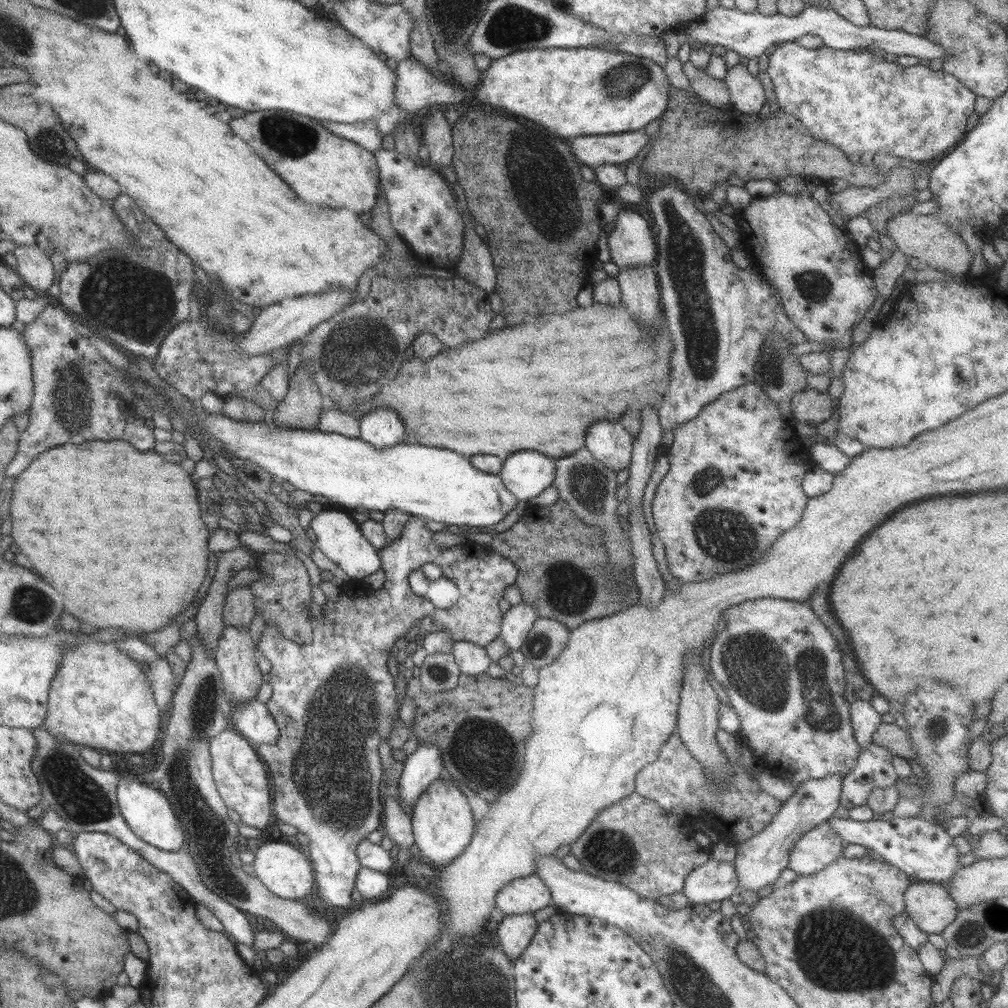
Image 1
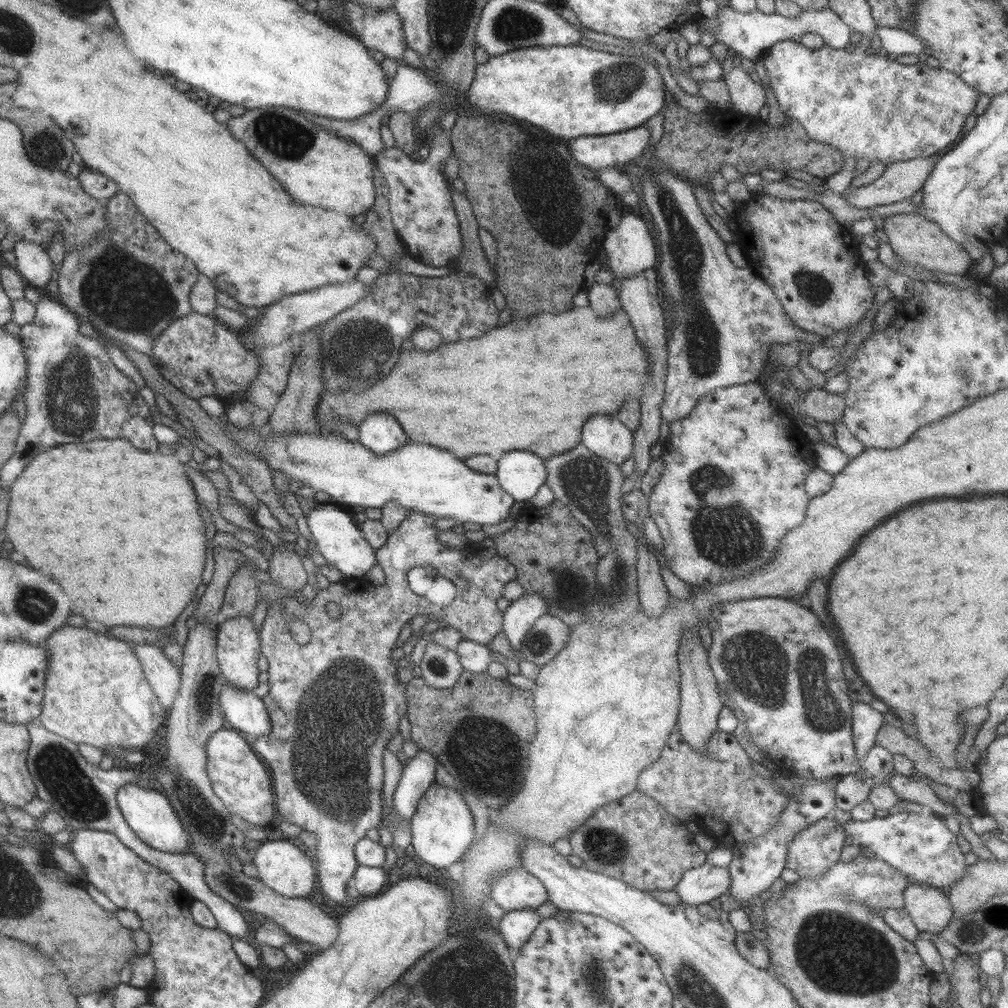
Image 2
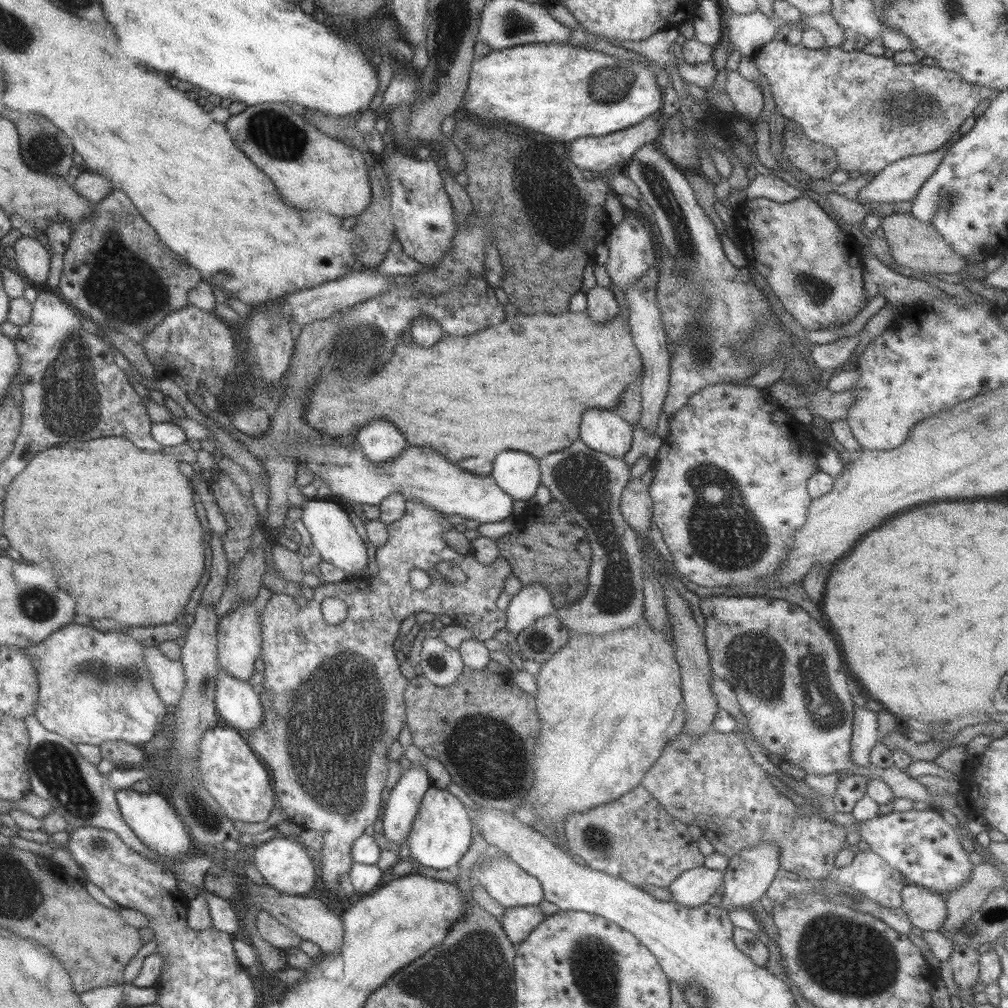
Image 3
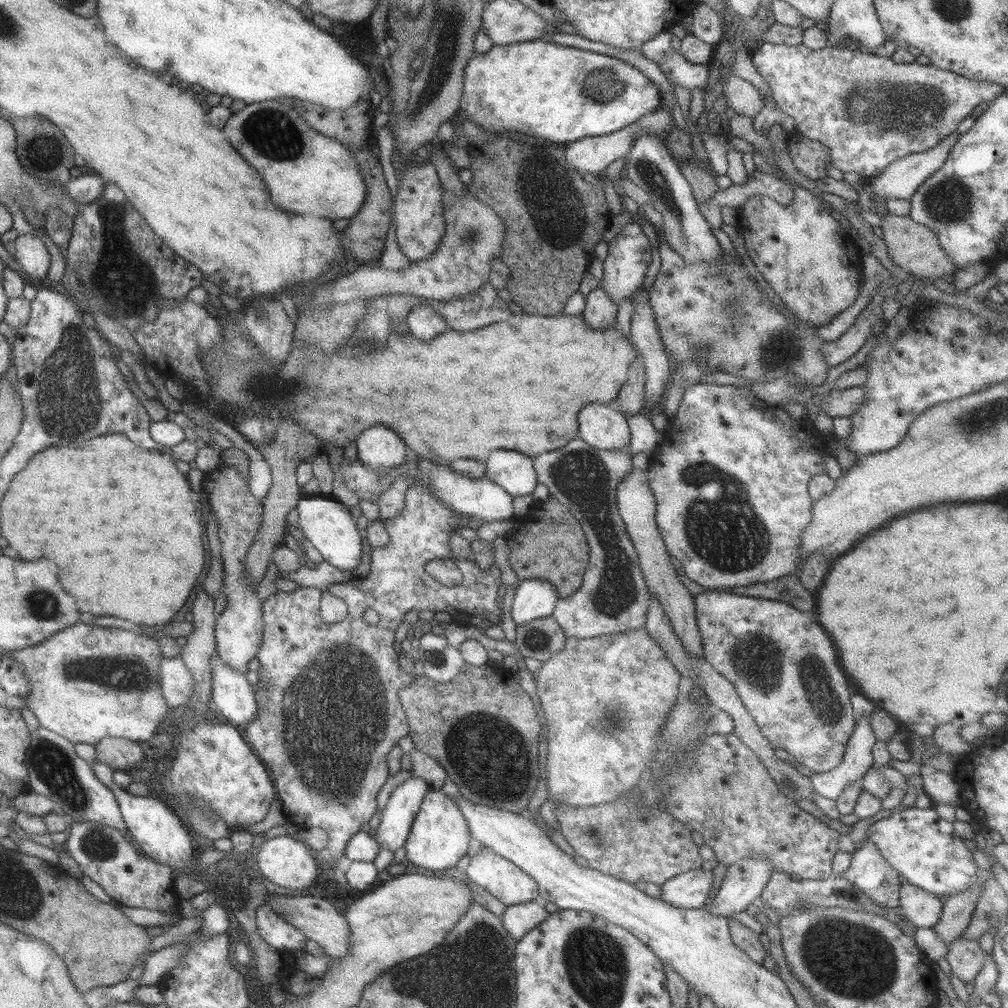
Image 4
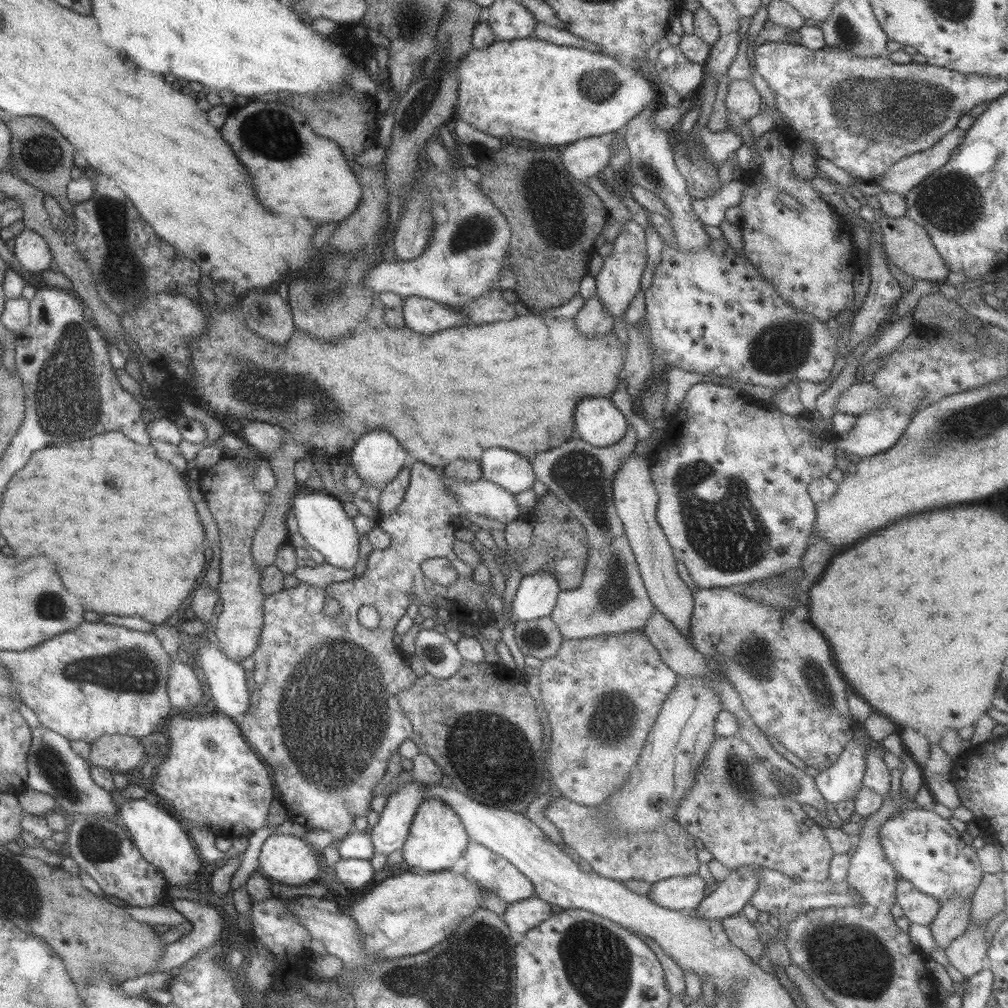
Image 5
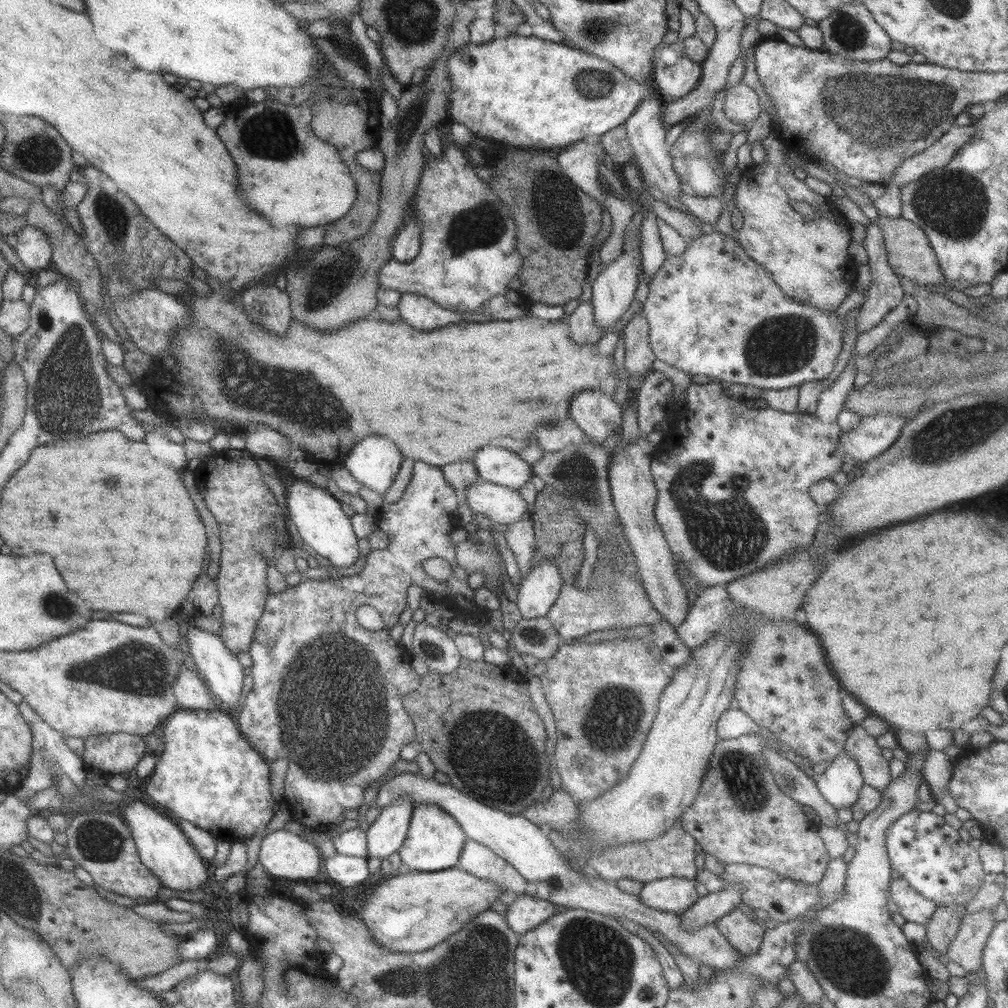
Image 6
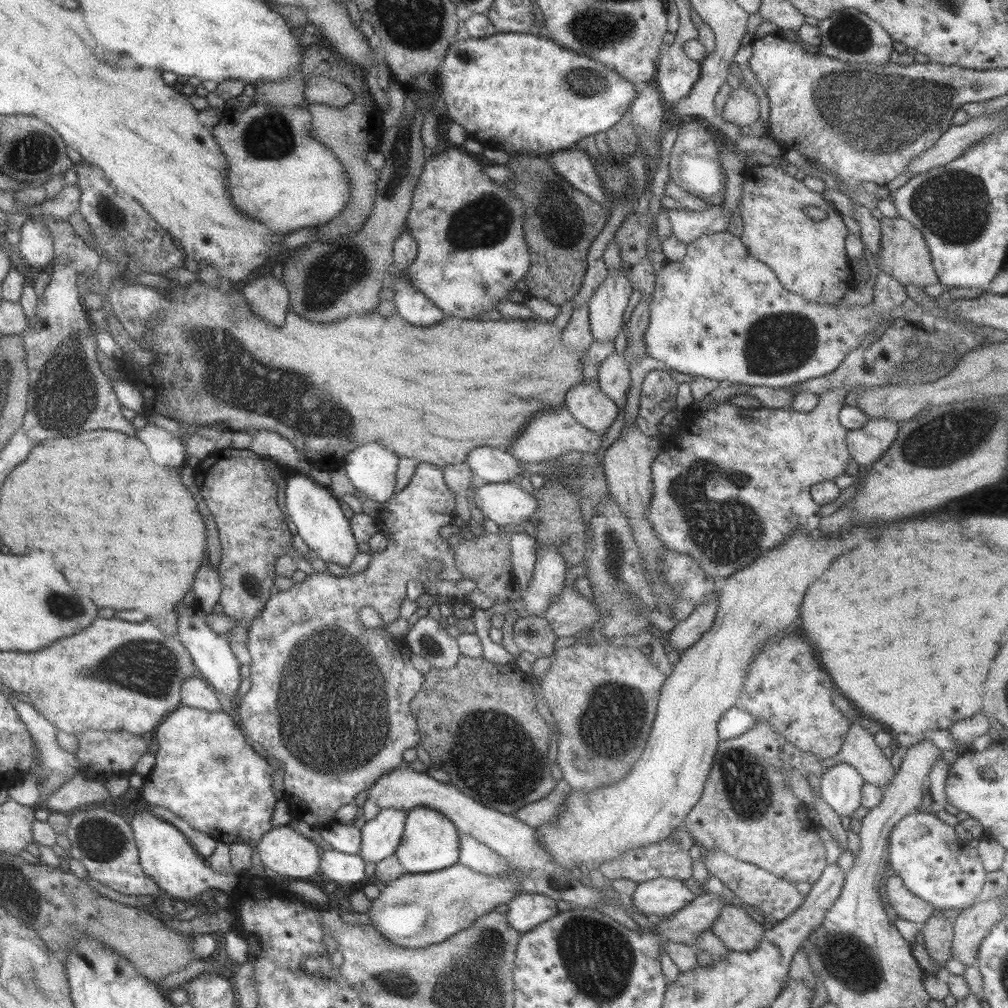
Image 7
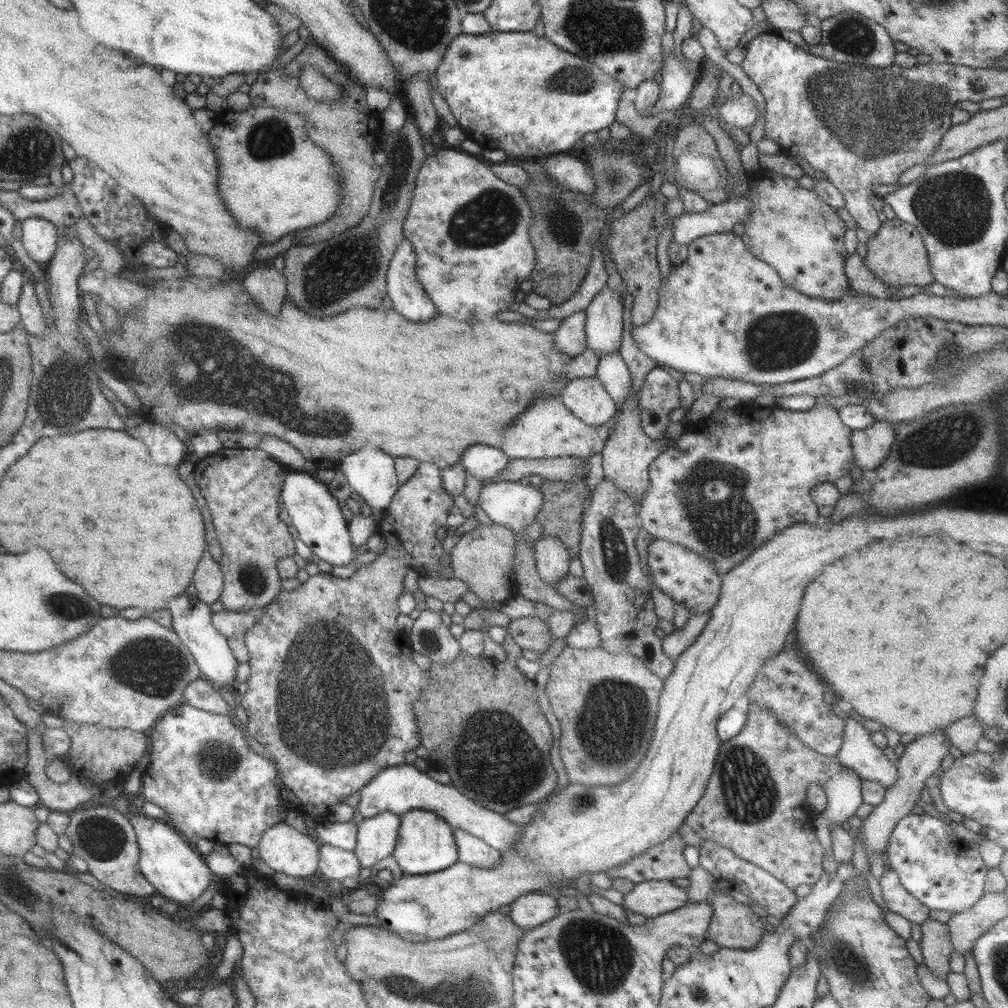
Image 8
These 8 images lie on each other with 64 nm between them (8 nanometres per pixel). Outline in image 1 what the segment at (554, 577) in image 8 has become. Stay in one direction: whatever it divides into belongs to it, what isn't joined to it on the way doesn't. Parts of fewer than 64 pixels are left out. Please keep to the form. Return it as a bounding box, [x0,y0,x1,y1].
[500,601,538,651]

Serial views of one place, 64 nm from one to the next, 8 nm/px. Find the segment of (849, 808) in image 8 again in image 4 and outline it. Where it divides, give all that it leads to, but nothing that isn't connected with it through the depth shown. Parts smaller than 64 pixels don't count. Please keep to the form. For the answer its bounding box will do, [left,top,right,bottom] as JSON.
[809,715,876,801]

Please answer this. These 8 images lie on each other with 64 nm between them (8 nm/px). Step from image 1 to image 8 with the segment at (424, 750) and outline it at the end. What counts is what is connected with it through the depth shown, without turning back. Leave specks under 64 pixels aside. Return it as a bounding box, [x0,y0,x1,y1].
[352,812,400,868]

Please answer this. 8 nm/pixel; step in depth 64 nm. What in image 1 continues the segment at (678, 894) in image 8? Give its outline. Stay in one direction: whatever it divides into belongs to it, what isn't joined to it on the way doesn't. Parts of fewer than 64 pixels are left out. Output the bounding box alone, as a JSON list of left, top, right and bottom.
[681,859,737,904]

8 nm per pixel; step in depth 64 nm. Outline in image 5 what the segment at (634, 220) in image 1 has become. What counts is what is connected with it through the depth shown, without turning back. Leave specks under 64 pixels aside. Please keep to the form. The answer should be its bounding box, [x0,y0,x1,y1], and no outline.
[595,218,646,319]

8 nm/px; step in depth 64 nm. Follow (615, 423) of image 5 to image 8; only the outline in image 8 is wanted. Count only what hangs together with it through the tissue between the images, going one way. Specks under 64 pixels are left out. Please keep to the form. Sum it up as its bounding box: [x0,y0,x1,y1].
[560,375,617,426]

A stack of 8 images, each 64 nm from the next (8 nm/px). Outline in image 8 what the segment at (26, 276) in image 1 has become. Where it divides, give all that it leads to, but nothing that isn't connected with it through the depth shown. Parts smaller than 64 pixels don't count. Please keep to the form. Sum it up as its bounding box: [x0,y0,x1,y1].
[19,218,56,262]

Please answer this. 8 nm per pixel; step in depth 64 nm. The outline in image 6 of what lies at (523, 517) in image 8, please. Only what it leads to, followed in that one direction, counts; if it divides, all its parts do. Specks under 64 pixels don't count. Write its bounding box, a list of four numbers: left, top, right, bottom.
[464,480,528,524]

